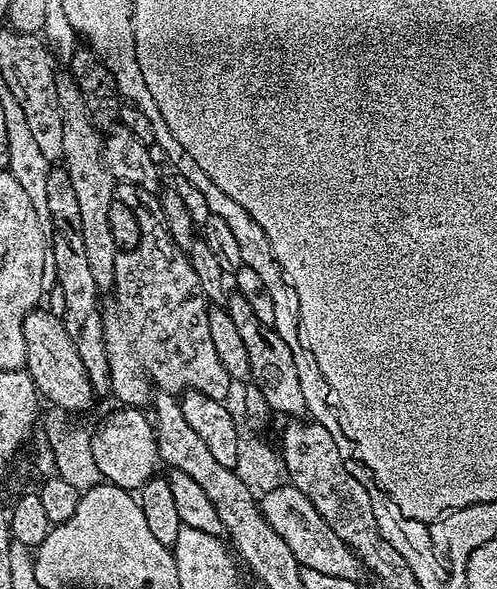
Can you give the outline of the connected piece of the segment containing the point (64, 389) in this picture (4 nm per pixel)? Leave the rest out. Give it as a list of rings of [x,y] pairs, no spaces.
[[[35,309],[24,317],[24,349],[26,361],[24,369],[32,377],[39,396],[50,403],[55,403],[62,411],[86,411],[94,403],[96,392],[92,381],[76,353],[68,329],[64,329],[61,318],[50,311]]]

